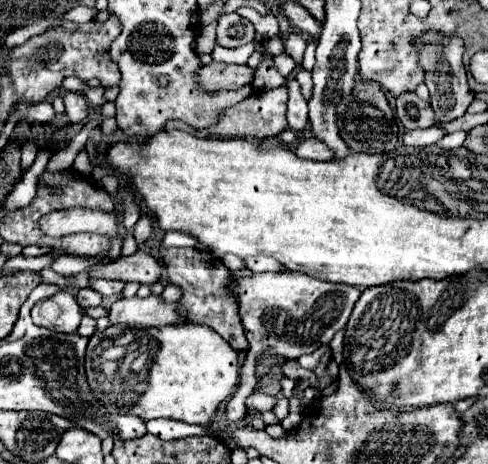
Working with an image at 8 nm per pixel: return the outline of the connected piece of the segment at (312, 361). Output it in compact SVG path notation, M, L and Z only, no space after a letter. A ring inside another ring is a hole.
M321 345L321 347L319 347L317 351L313 351L311 355L301 355L301 357L299 357L301 367L305 367L305 369L309 369L309 371L317 369L317 365L321 363L321 357L323 357L327 351L329 351L329 345Z

